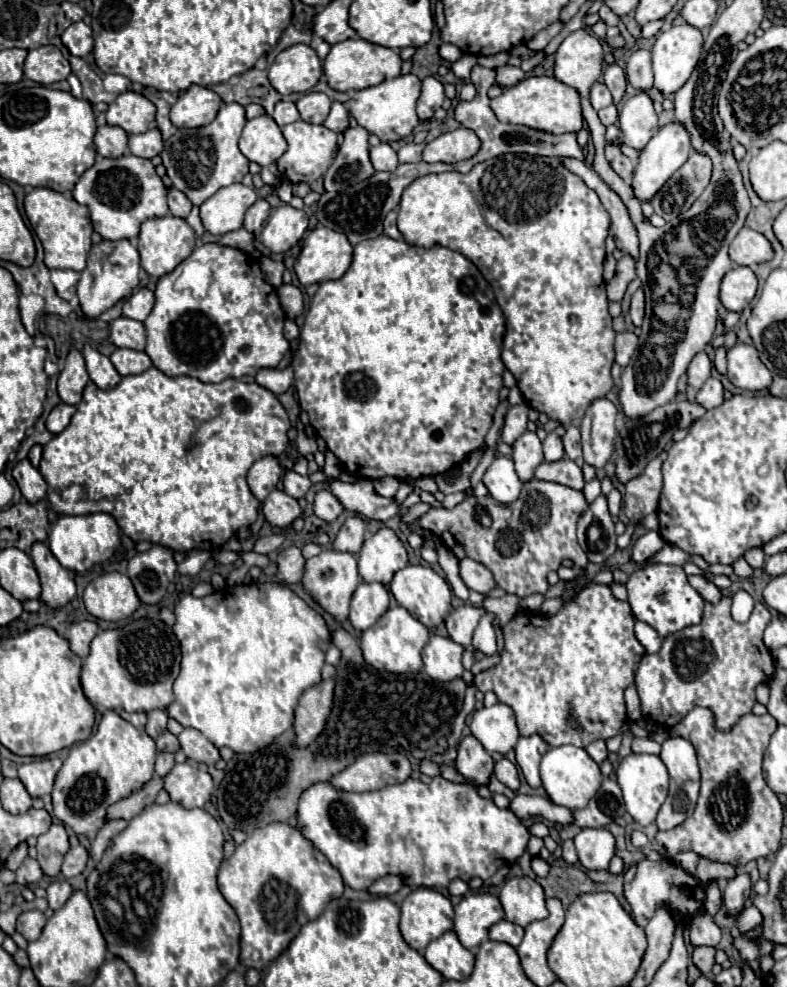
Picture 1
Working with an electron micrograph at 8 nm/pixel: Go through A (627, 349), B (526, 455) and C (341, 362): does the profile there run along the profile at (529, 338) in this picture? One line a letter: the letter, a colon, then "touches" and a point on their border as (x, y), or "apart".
A: touches (613, 348)
B: apart
C: touches (484, 279)

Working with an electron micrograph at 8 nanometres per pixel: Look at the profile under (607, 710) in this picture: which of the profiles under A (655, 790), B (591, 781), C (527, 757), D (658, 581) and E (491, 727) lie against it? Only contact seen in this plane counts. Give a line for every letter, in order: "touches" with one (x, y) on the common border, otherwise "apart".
A: apart
B: touches (569, 744)
C: touches (538, 735)
D: touches (631, 610)
E: touches (514, 715)

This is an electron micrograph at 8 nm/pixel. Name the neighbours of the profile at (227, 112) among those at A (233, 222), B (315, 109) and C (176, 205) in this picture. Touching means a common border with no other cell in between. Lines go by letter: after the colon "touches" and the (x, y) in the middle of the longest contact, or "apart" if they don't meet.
A: touches (216, 191)
B: apart
C: touches (183, 192)

